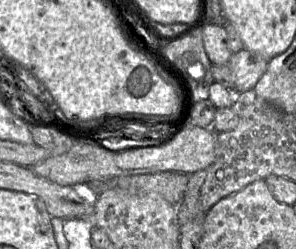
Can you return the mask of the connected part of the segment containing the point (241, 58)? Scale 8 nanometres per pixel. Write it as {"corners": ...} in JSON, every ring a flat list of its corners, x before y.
{"corners":[[247,49,233,53,227,64,234,75,236,92,253,89,265,73,268,62,269,60]]}

